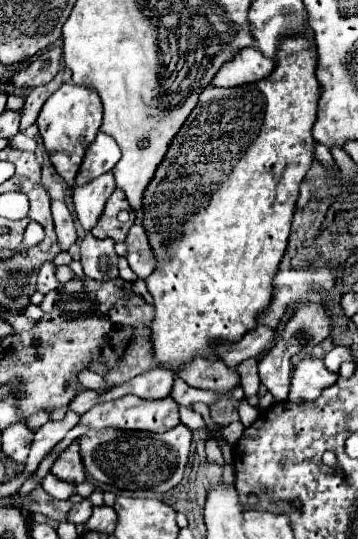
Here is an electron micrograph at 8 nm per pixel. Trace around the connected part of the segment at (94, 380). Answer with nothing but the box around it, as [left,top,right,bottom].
[78,370,106,392]

